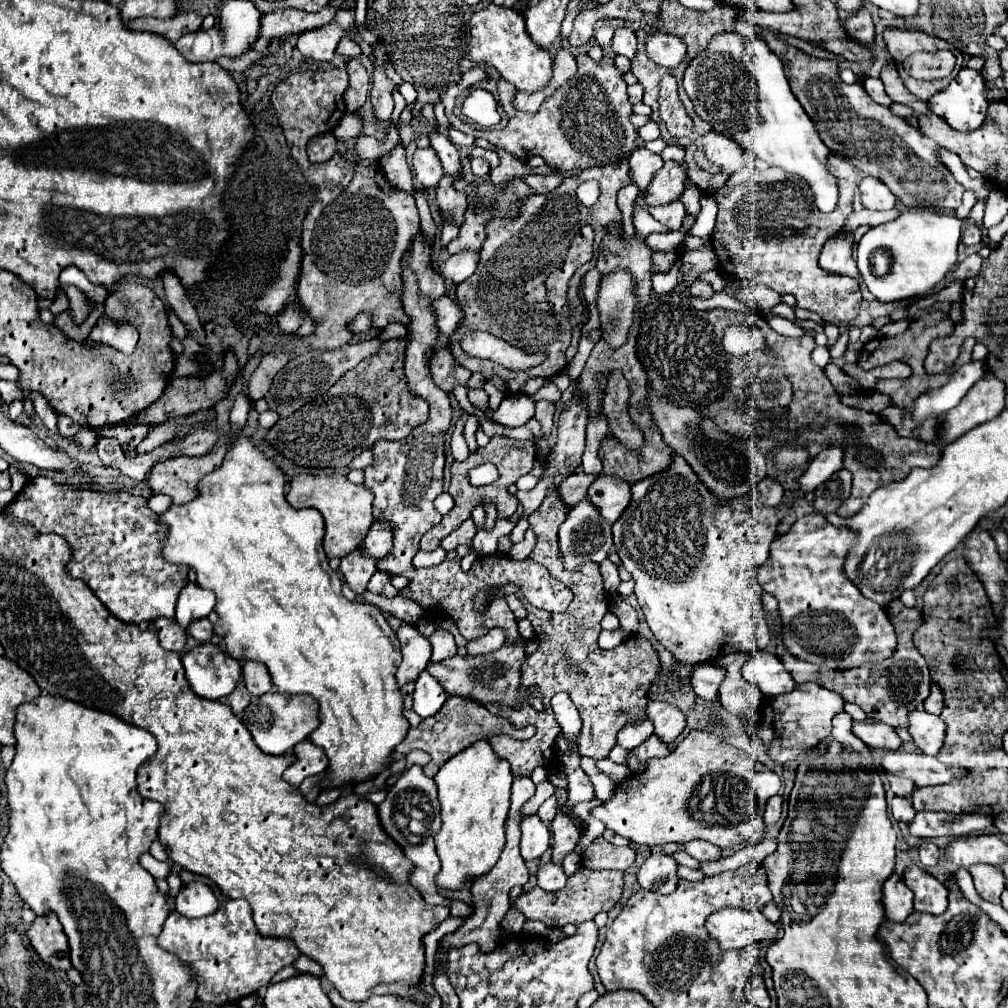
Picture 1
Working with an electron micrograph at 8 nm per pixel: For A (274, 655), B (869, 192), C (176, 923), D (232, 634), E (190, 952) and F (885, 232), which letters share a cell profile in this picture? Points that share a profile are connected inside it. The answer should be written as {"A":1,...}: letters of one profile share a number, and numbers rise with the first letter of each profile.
{"A":1,"B":2,"C":3,"D":1,"E":3,"F":4}

